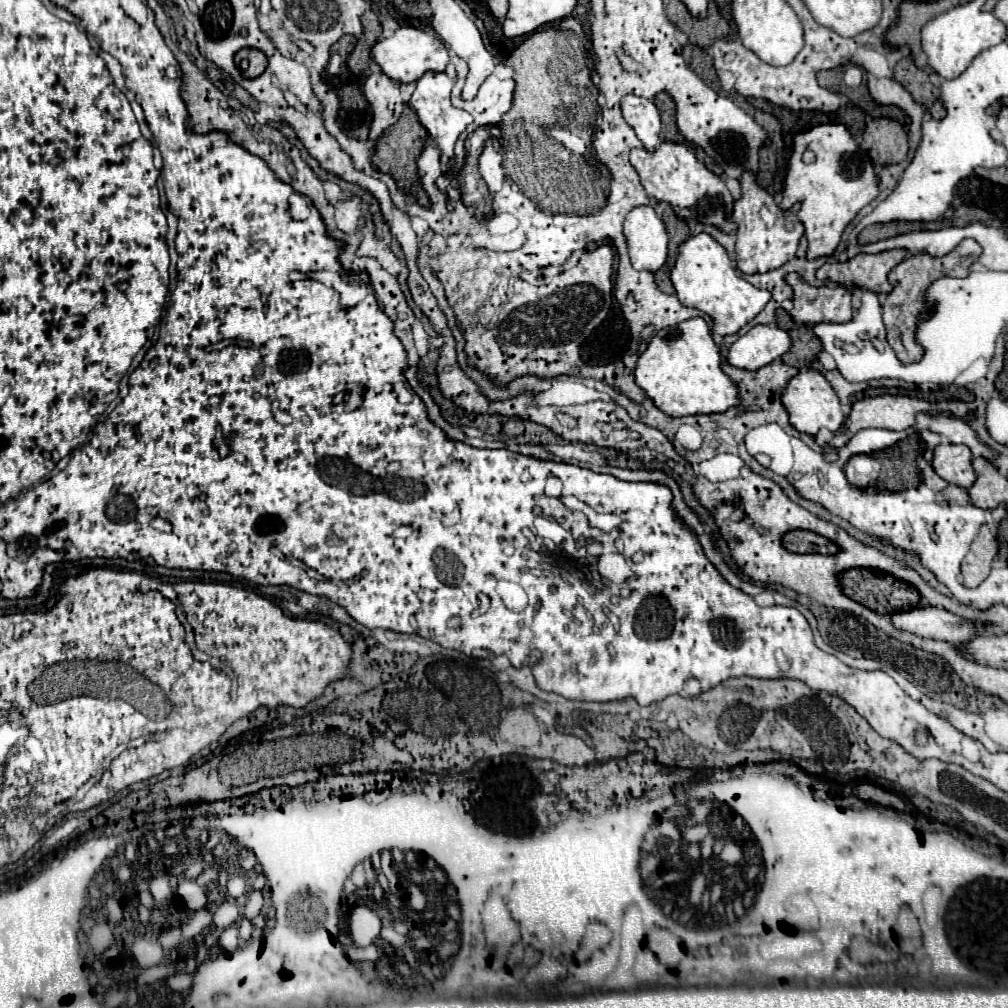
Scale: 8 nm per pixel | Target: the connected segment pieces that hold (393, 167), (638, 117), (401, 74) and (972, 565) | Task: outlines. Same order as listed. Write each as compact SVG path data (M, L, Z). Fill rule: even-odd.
M408 107L404 113L402 113L402 117L400 117L400 121L396 123L396 125L392 125L384 135L382 135L382 139L378 141L378 145L376 145L376 151L374 151L374 157L372 157L372 163L374 163L374 169L380 169L380 171L384 171L384 173L390 173L396 181L398 181L398 185L408 193L408 195L414 195L416 199L418 199L418 203L420 205L428 205L430 201L426 199L426 193L424 193L424 189L422 189L422 185L420 185L420 181L418 181L418 169L416 169L416 145L414 145L414 137L416 135L426 135L426 129L420 125L420 121L418 121L418 117L416 117L416 113L412 111L412 107Z
M624 95L622 115L634 127L644 149L654 151L660 145L660 111L654 101L638 95Z
M404 25L392 37L380 39L372 49L372 57L390 79L396 79L400 83L412 83L418 81L426 71L444 71L450 53L440 41L440 37L436 37L434 33L426 33L412 25Z
M982 525L968 555L962 561L962 577L966 587L978 587L988 577L996 553L998 553L996 535L990 531L988 525Z

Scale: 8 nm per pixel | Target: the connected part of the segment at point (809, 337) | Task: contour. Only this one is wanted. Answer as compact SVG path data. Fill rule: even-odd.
M782 307L776 311L776 319L778 319L778 325L786 329L792 337L792 349L784 353L782 361L798 369L808 367L812 359L816 359L816 355L822 351L820 339L812 333L810 325L798 325Z

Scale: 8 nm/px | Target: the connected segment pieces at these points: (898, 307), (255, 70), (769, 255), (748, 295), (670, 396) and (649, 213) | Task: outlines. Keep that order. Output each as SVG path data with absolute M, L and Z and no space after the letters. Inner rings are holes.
M964 239L960 241L960 245L944 255L944 257L932 257L928 253L918 253L912 255L908 259L904 259L902 263L898 263L890 273L888 279L894 285L894 289L888 293L888 297L884 299L882 311L884 311L884 323L888 329L888 343L892 345L892 349L896 351L896 355L900 357L900 361L904 363L912 363L912 361L920 361L924 355L924 347L916 341L916 325L920 321L920 317L928 311L928 301L926 301L926 291L928 287L940 279L940 277L966 277L970 273L970 265L980 257L982 249L976 241L972 239Z
M252 47L240 49L240 51L236 53L236 59L238 59L238 61L240 61L240 59L248 59L250 67L244 71L244 77L250 77L250 79L262 75L264 69L266 69L266 65L268 65L266 55L264 55L262 51L258 51L258 49L252 49Z
M742 171L742 175L740 175L740 187L742 187L742 197L740 197L740 199L736 199L736 201L734 201L734 211L732 211L732 221L734 221L734 223L736 223L736 225L738 225L738 229L736 229L736 265L738 265L738 269L740 269L740 271L742 271L742 273L744 273L744 275L752 275L752 273L766 273L766 271L770 271L770 269L778 269L778 267L780 267L780 265L784 265L784 263L786 263L786 261L790 261L790 259L792 259L792 257L794 257L794 255L796 255L796 249L798 249L798 241L800 241L800 237L802 237L802 235L804 235L804 225L802 225L802 223L800 223L800 221L798 221L798 219L796 219L796 217L794 217L794 225L792 225L792 227L786 227L786 213L782 213L782 211L780 211L780 209L778 209L778 207L776 207L776 205L774 205L774 207L770 207L770 205L772 205L772 201L774 201L774 199L772 199L772 195L770 195L770 193L768 193L768 191L766 191L766 189L764 189L764 187L760 187L760 185L758 185L758 181L756 181L756 177L754 177L754 173L752 173L752 171ZM764 205L768 205L768 207L770 207L770 209L776 209L776 213L778 213L778 219L776 219L776 223L774 223L774 225L772 225L772 227L764 227L764 225L762 225L762 221L760 221L760 209L762 209L762 207L764 207Z
M708 233L692 235L680 245L680 255L670 273L670 279L676 287L678 299L686 307L696 307L708 313L714 321L712 331L720 335L732 335L740 331L770 301L770 293L766 289L758 289L742 275L738 275L726 249Z
M694 317L674 325L672 329L662 329L652 337L646 351L638 357L636 363L636 383L648 393L648 397L670 417L698 415L698 413L724 413L728 407L738 405L738 385L722 371L720 347L714 343L708 323L702 317Z
M640 205L632 209L624 221L624 235L634 269L658 271L666 263L668 233L654 207Z

